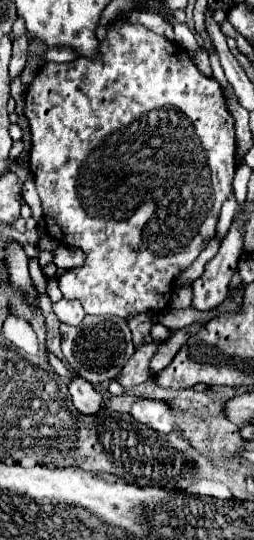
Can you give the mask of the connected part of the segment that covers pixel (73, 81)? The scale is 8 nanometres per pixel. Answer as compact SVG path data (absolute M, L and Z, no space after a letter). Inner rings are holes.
M117 18L107 30L105 40L101 40L97 58L91 60L81 56L69 64L47 62L41 66L41 70L37 72L35 80L29 84L25 94L25 116L29 120L29 130L31 130L29 168L35 176L37 192L43 204L43 228L57 242L63 242L67 246L73 246L85 252L83 266L69 268L59 278L59 290L63 292L63 298L79 300L87 314L97 314L97 316L113 314L129 320L141 312L151 312L151 314L161 312L169 302L169 298L163 298L163 296L171 292L173 288L171 282L187 266L195 262L201 248L205 248L205 244L213 238L221 204L233 192L231 182L235 176L235 148L237 148L235 126L233 126L235 122L227 112L225 98L219 84L197 70L189 52L183 46L169 42L167 38L145 28L143 24L129 24L125 18Z

